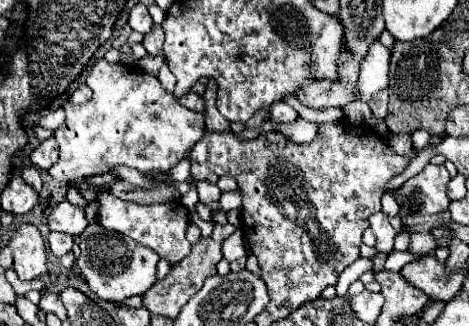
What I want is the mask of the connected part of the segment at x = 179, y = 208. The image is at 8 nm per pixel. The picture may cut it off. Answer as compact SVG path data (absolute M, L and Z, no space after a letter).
M100 193L98 195L98 223L110 231L118 231L122 235L132 237L136 243L146 245L158 253L158 257L168 259L170 265L176 265L182 261L182 257L190 255L190 243L186 239L186 229L190 225L188 209L180 201L168 201L168 203L154 203L154 205L138 205L128 203L112 193Z

